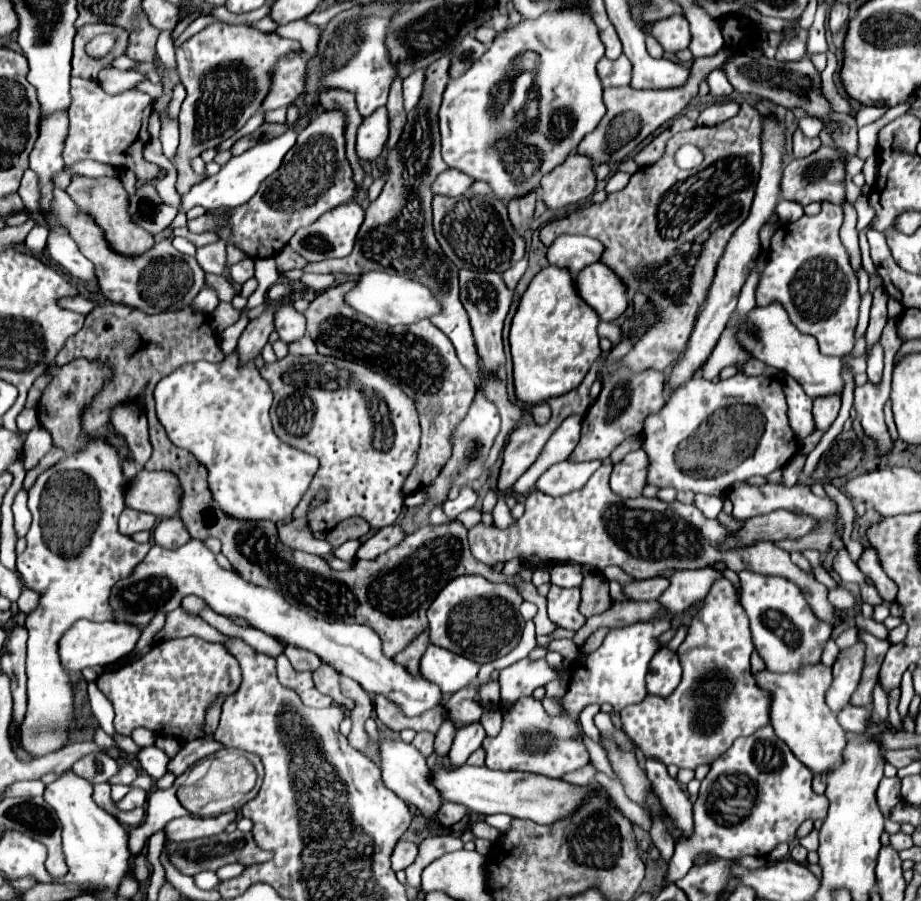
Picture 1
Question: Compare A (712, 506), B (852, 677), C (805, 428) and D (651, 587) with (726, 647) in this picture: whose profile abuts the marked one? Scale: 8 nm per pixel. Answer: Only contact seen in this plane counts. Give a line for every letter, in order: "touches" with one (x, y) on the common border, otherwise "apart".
A: apart
B: apart
C: apart
D: apart

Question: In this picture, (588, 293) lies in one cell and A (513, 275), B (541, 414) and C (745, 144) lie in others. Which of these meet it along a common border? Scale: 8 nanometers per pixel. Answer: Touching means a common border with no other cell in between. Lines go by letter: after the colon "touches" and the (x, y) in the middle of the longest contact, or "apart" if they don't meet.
A: apart
B: apart
C: touches (618, 278)

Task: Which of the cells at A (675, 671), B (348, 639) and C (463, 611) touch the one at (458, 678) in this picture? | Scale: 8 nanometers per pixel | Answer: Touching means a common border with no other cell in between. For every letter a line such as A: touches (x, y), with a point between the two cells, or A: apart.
A: apart
B: touches (432, 682)
C: touches (455, 653)

